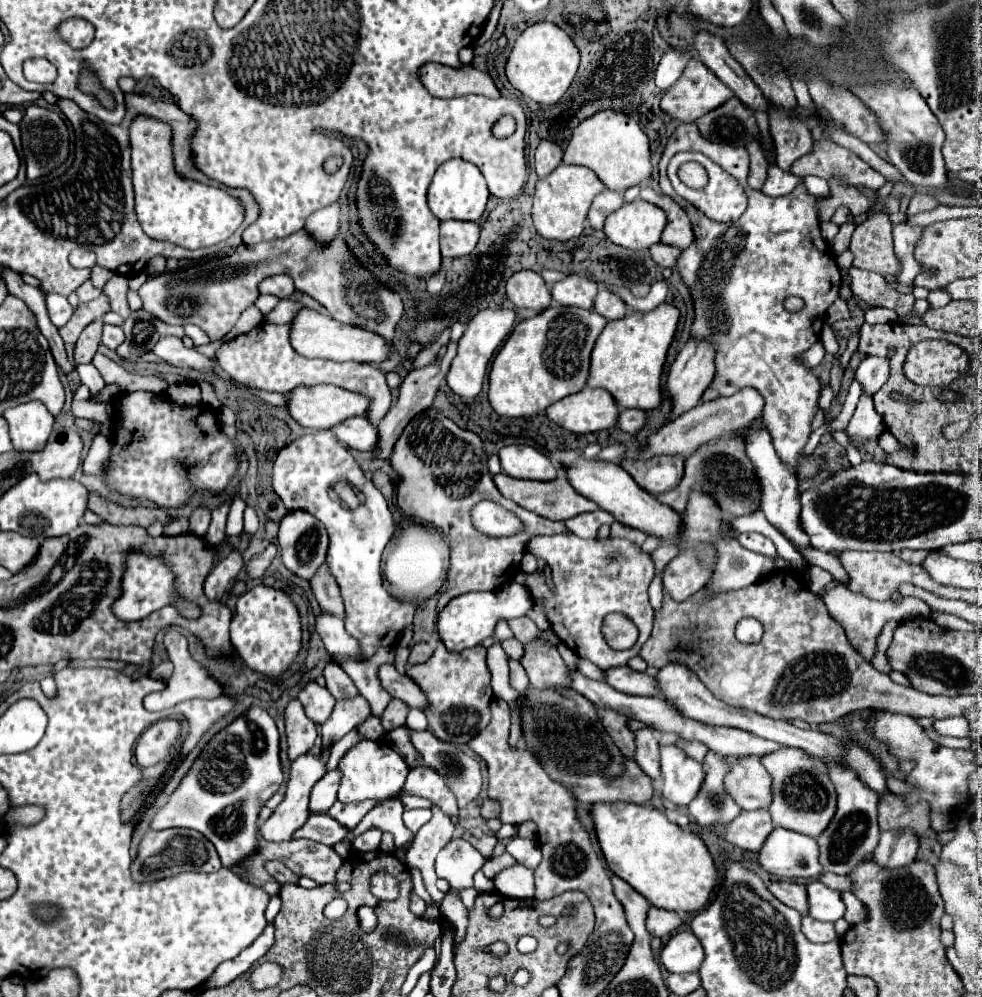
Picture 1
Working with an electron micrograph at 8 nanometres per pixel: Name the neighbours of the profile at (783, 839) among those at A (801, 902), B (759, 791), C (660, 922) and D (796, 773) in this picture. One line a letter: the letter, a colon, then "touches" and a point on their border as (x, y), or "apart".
A: touches (792, 880)
B: apart
C: apart
D: touches (796, 831)

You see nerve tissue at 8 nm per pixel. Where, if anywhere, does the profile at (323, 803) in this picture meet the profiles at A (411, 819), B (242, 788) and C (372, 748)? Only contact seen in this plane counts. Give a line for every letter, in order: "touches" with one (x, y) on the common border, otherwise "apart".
A: apart
B: apart
C: touches (339, 783)

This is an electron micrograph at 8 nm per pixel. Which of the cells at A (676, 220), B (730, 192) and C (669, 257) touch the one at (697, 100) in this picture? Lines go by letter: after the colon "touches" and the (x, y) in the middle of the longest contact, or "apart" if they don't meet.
A: touches (685, 214)
B: touches (696, 206)
C: touches (677, 258)

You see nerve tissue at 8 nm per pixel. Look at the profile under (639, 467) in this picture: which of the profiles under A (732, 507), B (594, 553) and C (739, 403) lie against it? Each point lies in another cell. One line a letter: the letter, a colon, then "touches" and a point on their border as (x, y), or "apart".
A: touches (677, 483)
B: apart
C: touches (661, 454)

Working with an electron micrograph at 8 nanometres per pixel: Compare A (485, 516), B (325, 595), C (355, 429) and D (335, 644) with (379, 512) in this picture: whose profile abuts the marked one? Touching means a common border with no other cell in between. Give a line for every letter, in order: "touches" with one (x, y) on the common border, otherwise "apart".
A: apart
B: touches (338, 587)
C: touches (340, 440)
D: touches (353, 637)

